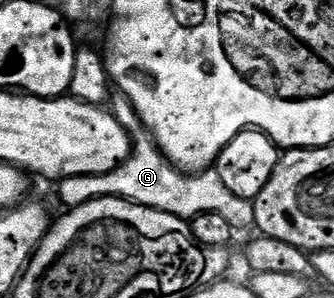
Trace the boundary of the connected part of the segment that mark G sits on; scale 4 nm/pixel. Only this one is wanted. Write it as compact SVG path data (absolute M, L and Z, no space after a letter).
M116 93L111 96L110 110L118 125L122 125L122 129L128 131L132 140L132 152L125 163L120 163L105 175L86 175L59 180L60 199L65 203L63 205L65 208L71 209L82 205L86 197L111 197L125 199L143 207L153 207L159 211L168 211L189 221L209 211L218 217L223 217L236 233L248 230L251 232L255 228L255 202L230 193L230 189L222 185L222 177L218 177L215 169L199 173L185 173L177 169L160 152L160 146L152 140L152 134L142 125L134 105L130 105L130 101L124 95Z

